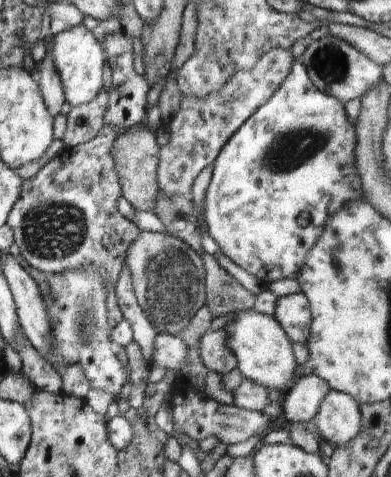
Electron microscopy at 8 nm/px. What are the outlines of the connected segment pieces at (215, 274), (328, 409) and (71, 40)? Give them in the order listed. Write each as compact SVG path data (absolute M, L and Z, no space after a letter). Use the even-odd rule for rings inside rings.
M204 252L202 254L205 268L205 304L213 317L226 316L238 311L249 311L253 308L256 297L246 290L233 276L230 276L216 260L215 256Z
M330 389L313 418L322 438L334 448L344 446L361 431L359 404L348 394Z
M84 25L74 26L74 28L59 32L52 36L51 59L59 74L65 94L65 101L72 107L77 107L91 100L103 87L104 62L106 54L102 44L92 34L91 30Z

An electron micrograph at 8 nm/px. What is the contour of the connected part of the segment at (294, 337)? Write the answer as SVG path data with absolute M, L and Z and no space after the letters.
M303 292L277 298L273 316L285 330L287 337L296 343L305 343L312 322L309 302Z

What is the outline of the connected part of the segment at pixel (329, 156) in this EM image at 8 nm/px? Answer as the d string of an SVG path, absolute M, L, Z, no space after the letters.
M296 58L290 67L289 75L286 76L280 88L264 103L244 124L230 137L220 154L216 157L210 184L206 189L203 202L203 222L207 227L208 234L218 243L220 250L240 268L248 274L258 277L264 285L269 285L274 280L283 278L296 278L305 263L308 252L315 245L328 217L339 208L346 206L349 201L360 201L363 196L359 172L355 162L355 146L357 134L355 125L348 121L344 104L332 95L320 92L309 79L305 64L301 58Z

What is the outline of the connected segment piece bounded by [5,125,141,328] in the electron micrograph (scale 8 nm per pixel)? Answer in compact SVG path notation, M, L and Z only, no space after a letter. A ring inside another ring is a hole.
M104 125L87 143L64 148L35 176L23 180L19 197L5 222L12 229L20 254L32 268L55 275L78 269L102 275L107 290L107 322L113 328L123 319L115 284L125 264L126 251L141 231L116 207L122 187L111 148L124 131L117 126Z

